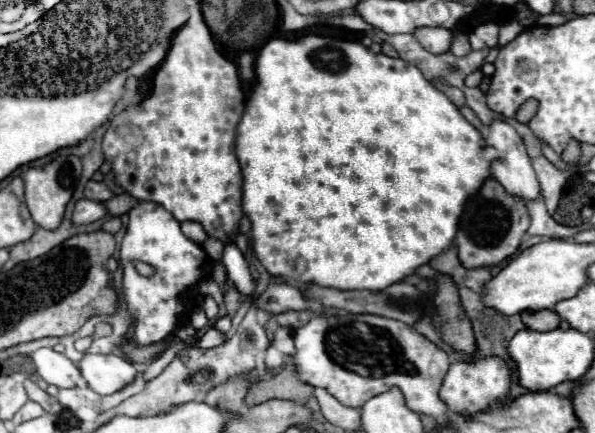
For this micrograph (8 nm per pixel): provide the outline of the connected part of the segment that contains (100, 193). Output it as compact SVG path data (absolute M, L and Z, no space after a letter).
M88 181L86 183L86 189L84 189L84 197L86 199L92 199L92 201L108 201L112 197L110 189L104 185L104 183L96 183L96 181Z

